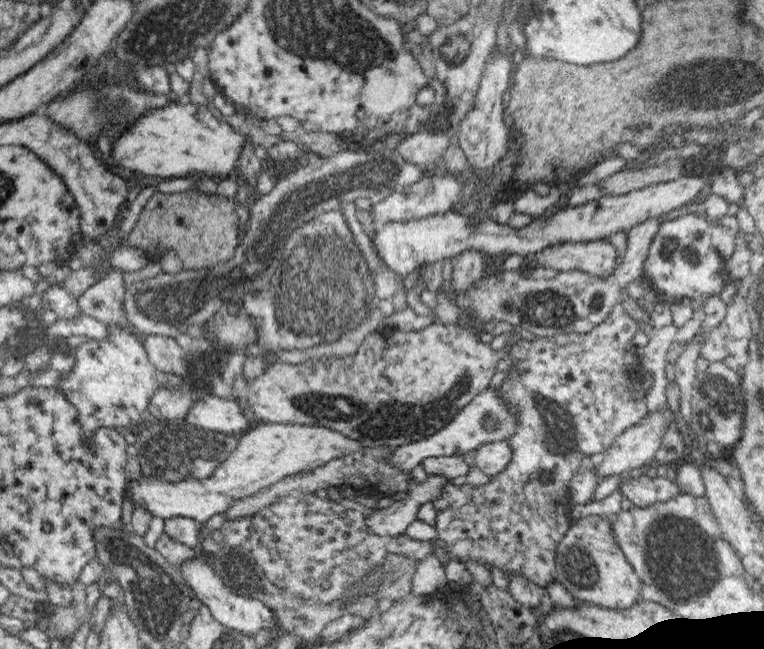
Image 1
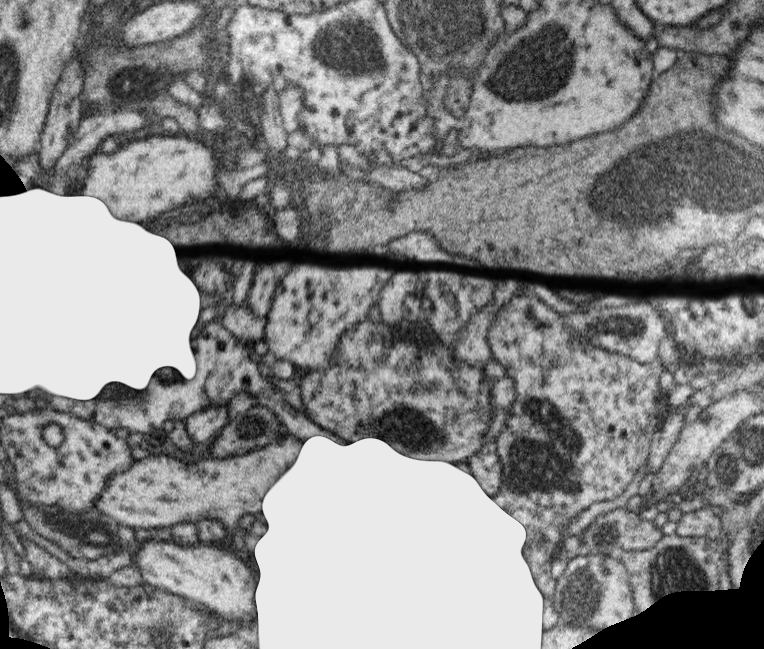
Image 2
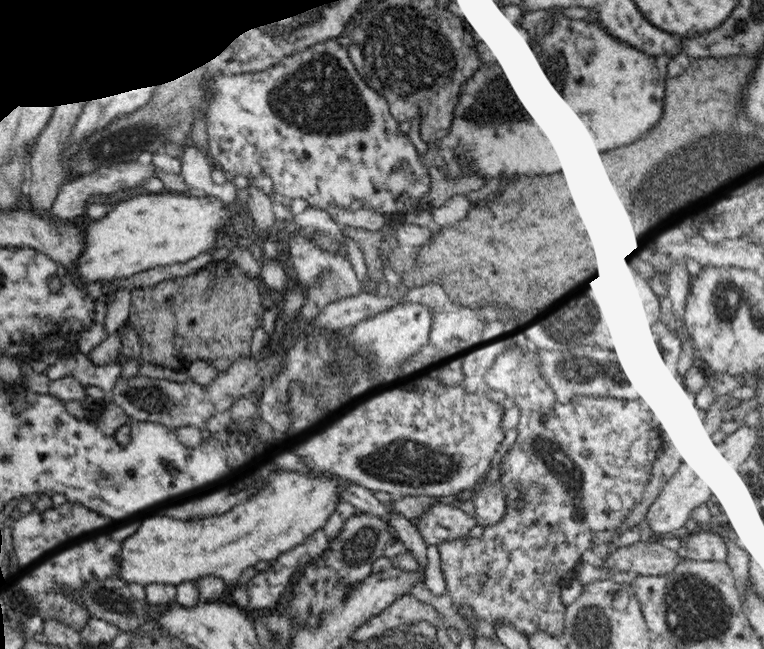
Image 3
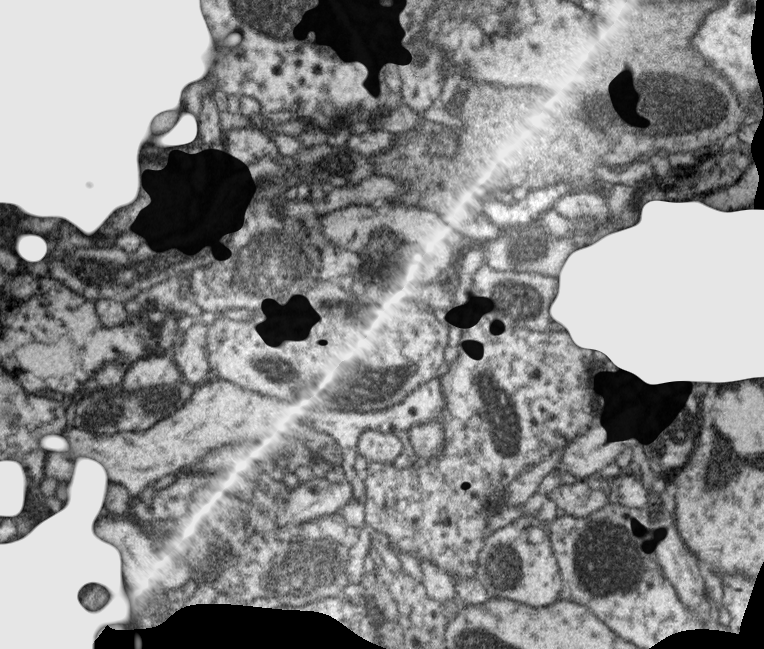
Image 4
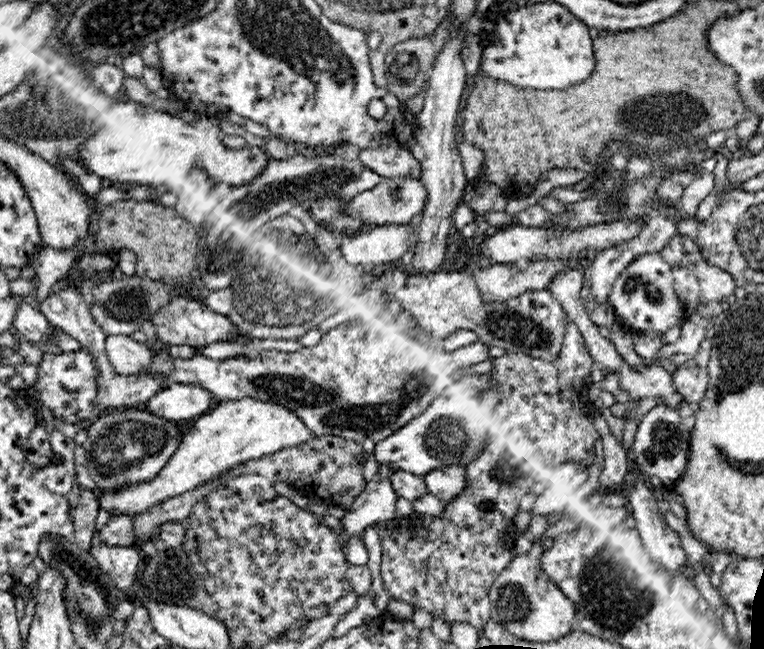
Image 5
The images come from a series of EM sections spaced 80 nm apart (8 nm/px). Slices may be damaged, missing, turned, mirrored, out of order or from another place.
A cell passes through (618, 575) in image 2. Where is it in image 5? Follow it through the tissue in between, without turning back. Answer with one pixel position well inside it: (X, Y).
(525, 601)

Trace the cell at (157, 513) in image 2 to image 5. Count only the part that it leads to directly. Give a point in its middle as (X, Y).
(233, 432)

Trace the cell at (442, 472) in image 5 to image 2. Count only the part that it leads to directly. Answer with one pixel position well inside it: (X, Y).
(486, 467)

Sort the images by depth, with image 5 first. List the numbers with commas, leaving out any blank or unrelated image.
5, 1, 4, 3, 2

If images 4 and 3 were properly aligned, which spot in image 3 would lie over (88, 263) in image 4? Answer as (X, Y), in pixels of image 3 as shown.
(163, 393)

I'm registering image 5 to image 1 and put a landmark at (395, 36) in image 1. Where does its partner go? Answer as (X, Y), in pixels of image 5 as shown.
(347, 47)

